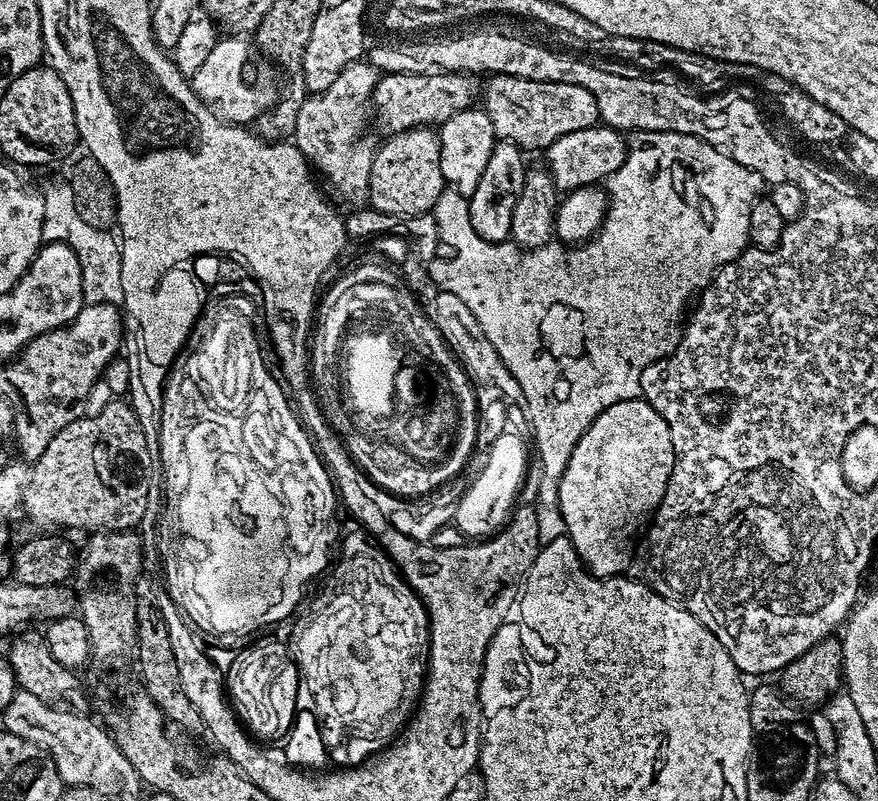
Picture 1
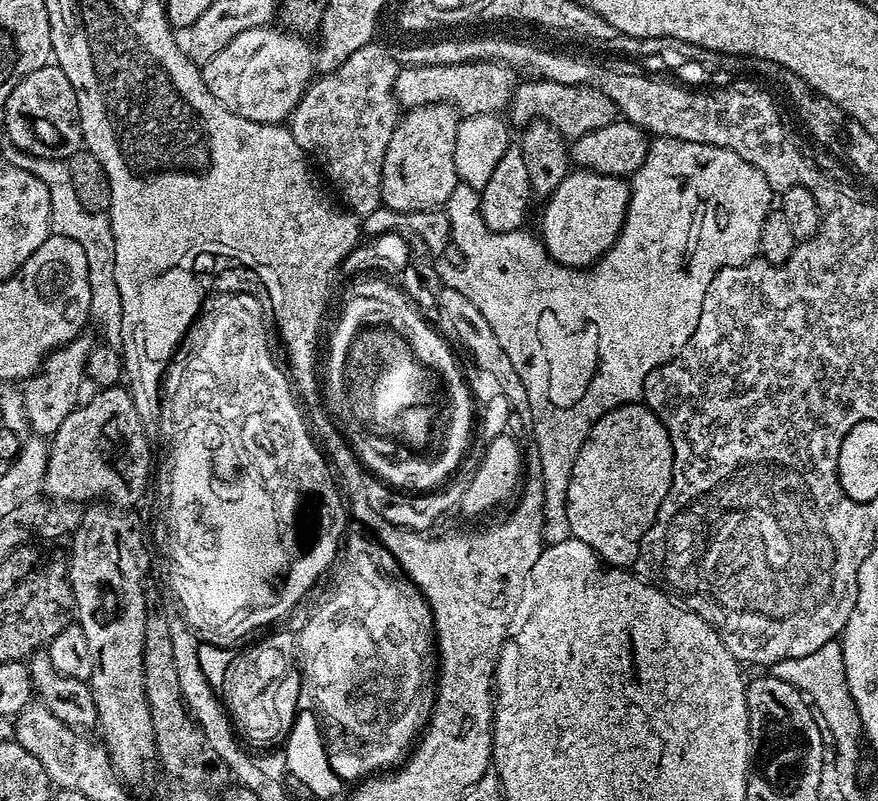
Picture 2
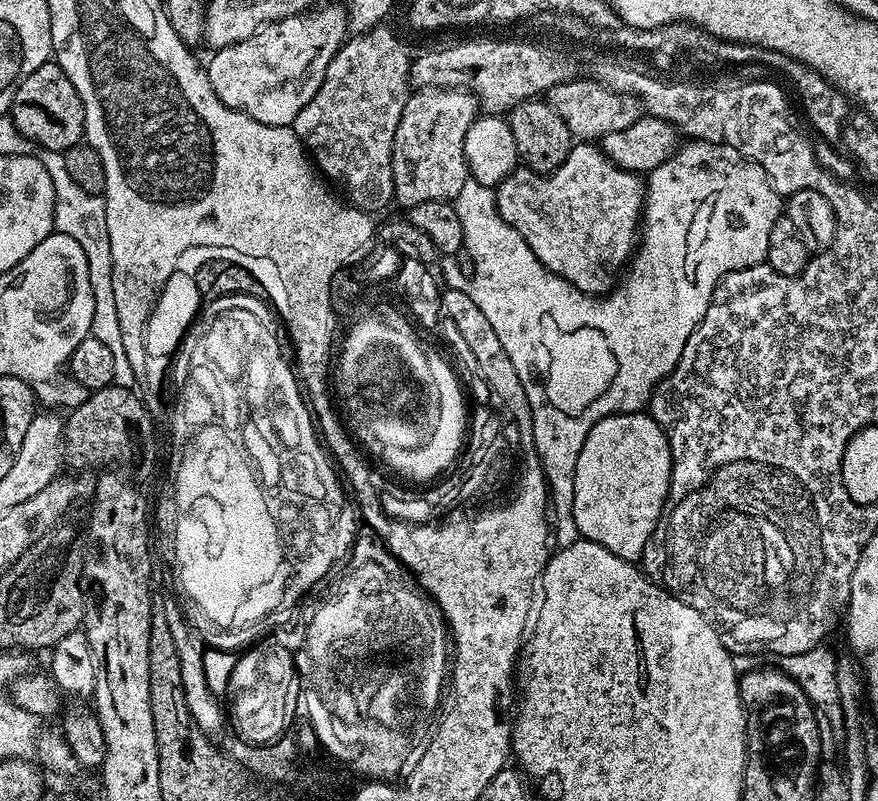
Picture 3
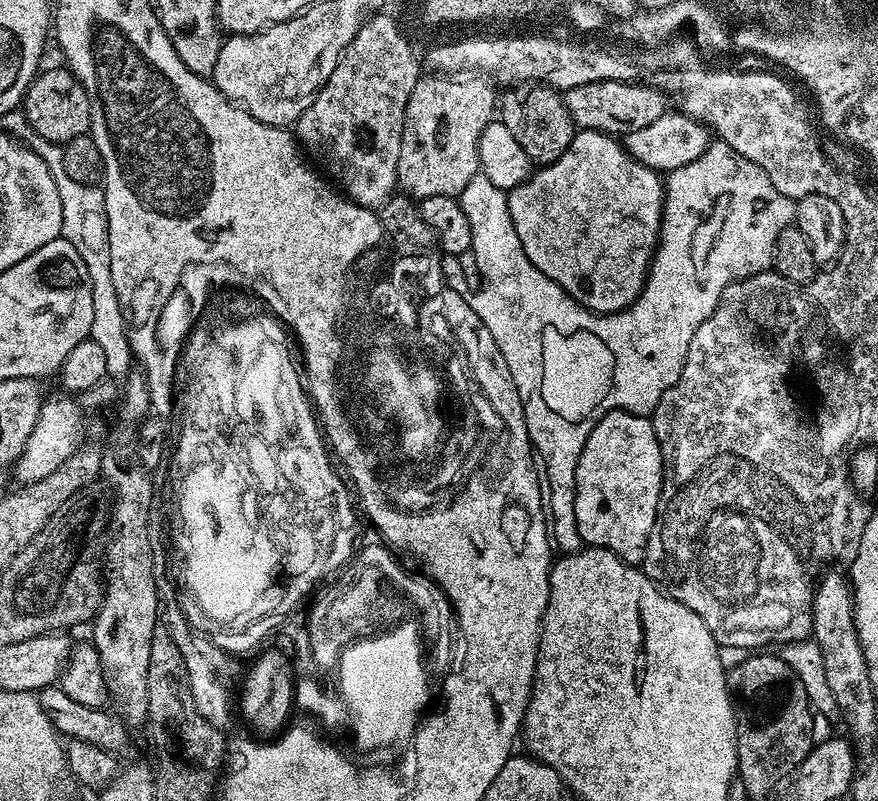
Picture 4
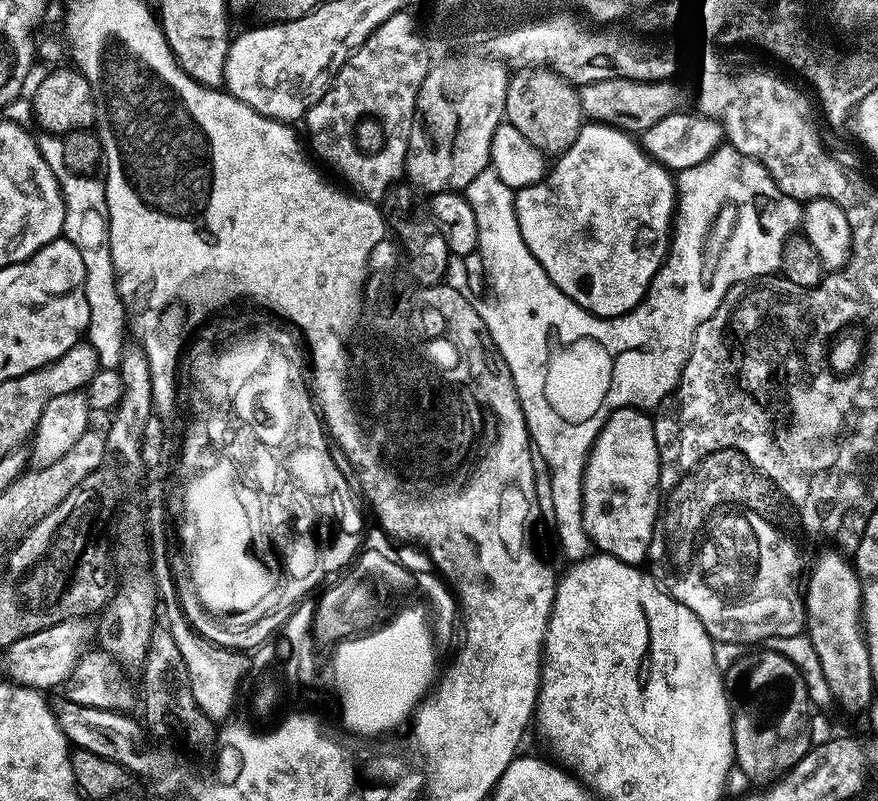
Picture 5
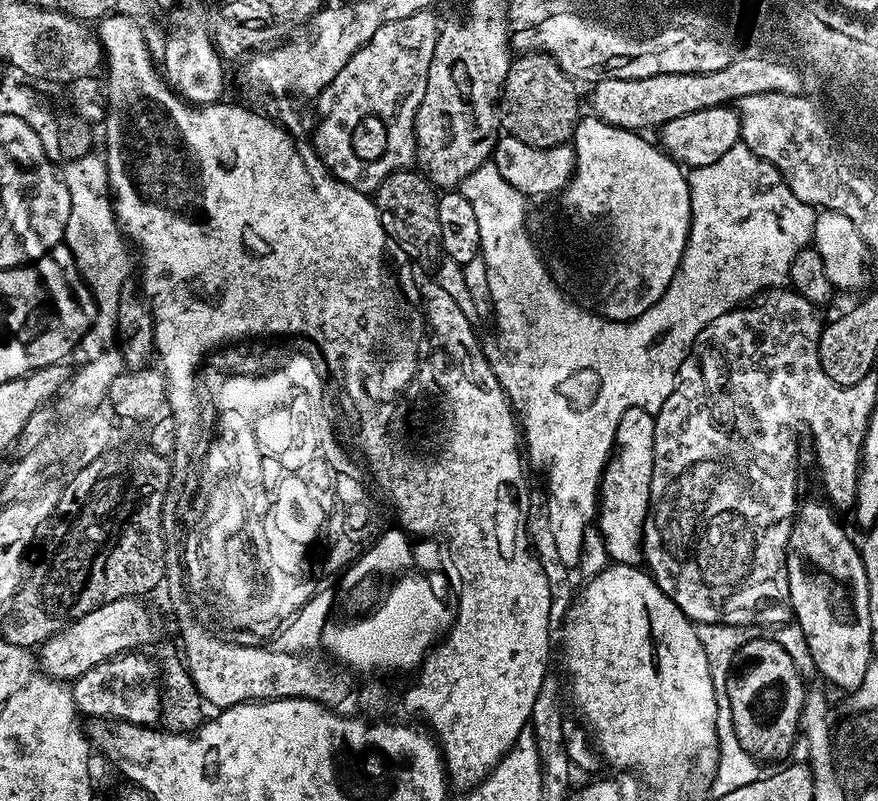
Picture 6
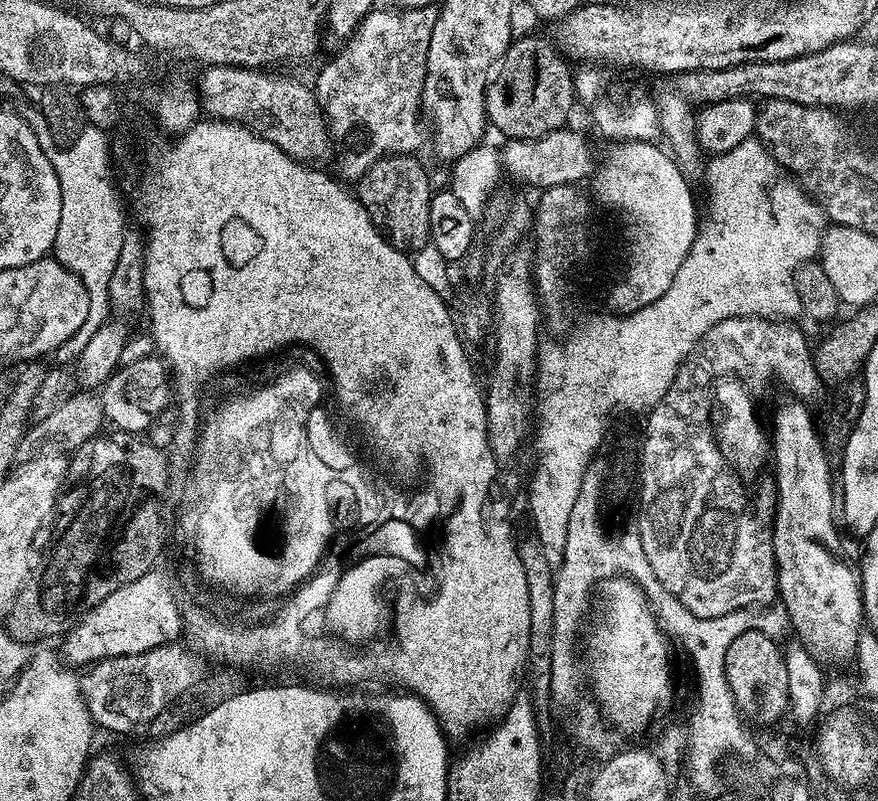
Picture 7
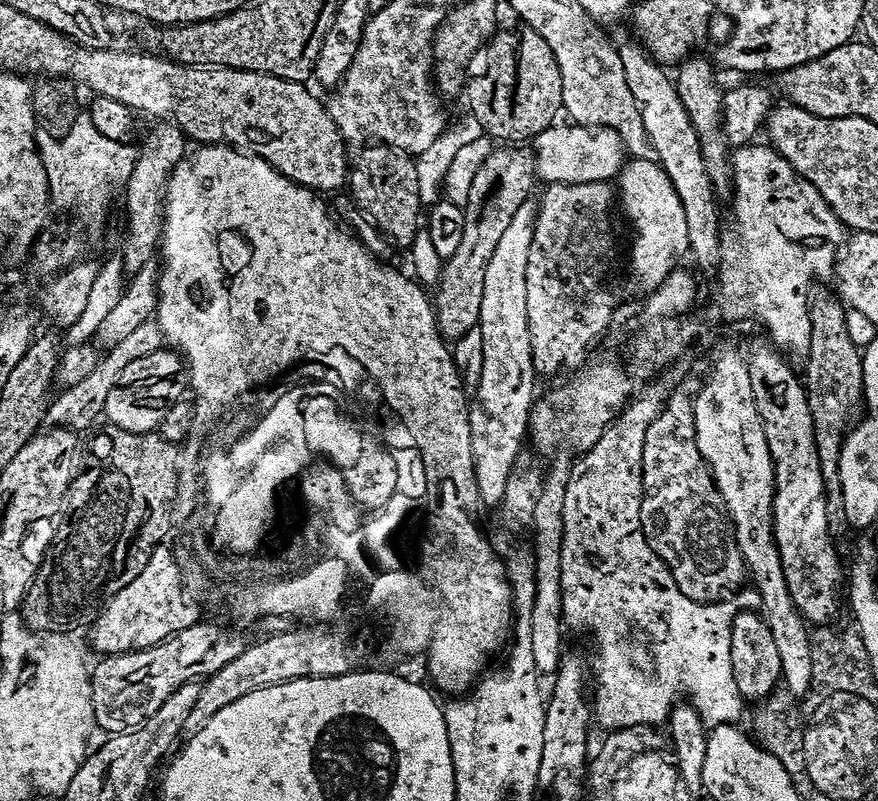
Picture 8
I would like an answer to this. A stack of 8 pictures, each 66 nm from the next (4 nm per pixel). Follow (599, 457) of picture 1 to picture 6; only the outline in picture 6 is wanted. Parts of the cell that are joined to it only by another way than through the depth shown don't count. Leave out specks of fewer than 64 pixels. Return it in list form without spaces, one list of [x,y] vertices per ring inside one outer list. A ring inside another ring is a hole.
[[[631,408],[622,414],[616,427],[616,447],[604,467],[600,478],[600,494],[595,523],[599,526],[599,539],[609,561],[617,564],[645,563],[644,524],[651,508],[650,490],[654,474],[654,438],[656,418],[641,408]]]

